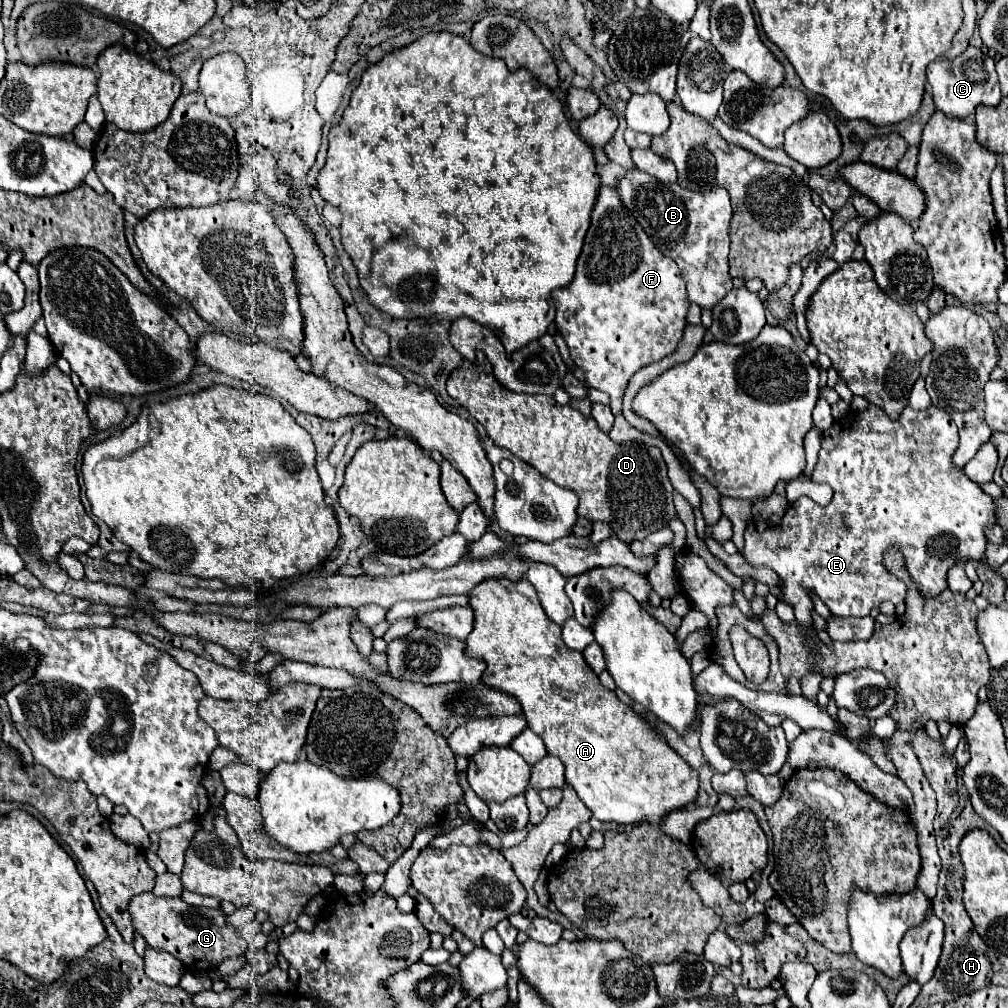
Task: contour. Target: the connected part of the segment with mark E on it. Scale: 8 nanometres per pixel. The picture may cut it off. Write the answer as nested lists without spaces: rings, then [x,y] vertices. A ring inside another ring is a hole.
[[[873,404],[863,412],[849,412],[823,432],[819,462],[813,470],[813,482],[823,482],[833,488],[831,502],[819,506],[809,496],[801,496],[787,508],[781,526],[751,518],[745,530],[743,558],[751,566],[767,566],[779,574],[783,580],[783,600],[795,608],[795,618],[803,622],[803,626],[813,626],[813,604],[807,590],[813,590],[835,616],[869,616],[869,612],[879,608],[885,600],[895,606],[903,604],[907,584],[885,568],[883,554],[887,550],[899,550],[903,554],[905,570],[923,598],[937,598],[947,588],[947,572],[951,566],[985,558],[985,528],[997,524],[995,500],[953,464],[957,446],[957,426],[951,416],[937,406],[923,412],[905,408],[897,420],[891,420]]]

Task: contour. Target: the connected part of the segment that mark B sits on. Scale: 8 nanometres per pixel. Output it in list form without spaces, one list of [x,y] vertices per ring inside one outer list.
[[[629,170],[627,176],[617,182],[617,188],[627,210],[635,214],[647,236],[665,256],[675,260],[681,268],[689,300],[699,304],[701,308],[715,308],[733,288],[727,264],[727,230],[731,220],[731,202],[727,190],[715,188],[715,194],[691,192],[683,190],[677,182],[665,184],[651,178],[649,174],[641,174],[639,170]]]

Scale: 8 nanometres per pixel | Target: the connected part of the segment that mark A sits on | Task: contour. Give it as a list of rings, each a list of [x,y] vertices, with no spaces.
[[[523,576],[519,578],[519,582],[511,582],[509,578],[489,578],[489,580],[483,580],[479,582],[479,586],[475,586],[475,590],[471,590],[469,594],[469,606],[473,608],[473,616],[475,616],[475,626],[473,626],[473,632],[467,636],[465,640],[465,654],[469,658],[477,658],[477,660],[483,660],[487,664],[481,680],[485,686],[489,688],[495,688],[495,690],[501,690],[509,696],[513,696],[521,708],[523,708],[523,714],[525,714],[525,720],[529,724],[529,728],[541,736],[545,748],[547,748],[547,754],[551,756],[557,756],[563,766],[565,766],[565,780],[567,784],[573,786],[573,790],[577,792],[577,796],[583,800],[583,804],[593,812],[593,816],[597,820],[603,820],[603,822],[615,822],[615,824],[621,824],[621,826],[629,826],[629,824],[639,824],[639,822],[651,822],[651,824],[657,824],[667,812],[671,810],[677,810],[677,808],[683,808],[687,804],[691,804],[695,798],[697,798],[697,788],[699,788],[699,782],[697,782],[697,774],[695,770],[691,770],[687,766],[687,762],[683,762],[667,744],[665,740],[661,738],[661,734],[657,734],[639,714],[635,714],[631,710],[631,706],[625,706],[617,696],[615,692],[607,690],[605,686],[601,686],[599,678],[595,676],[595,672],[583,662],[583,654],[577,652],[577,650],[571,650],[563,640],[561,640],[561,626],[557,626],[555,622],[551,622],[547,618],[547,614],[543,612],[541,604],[539,604],[539,598],[537,598],[537,592],[531,588],[531,582]]]

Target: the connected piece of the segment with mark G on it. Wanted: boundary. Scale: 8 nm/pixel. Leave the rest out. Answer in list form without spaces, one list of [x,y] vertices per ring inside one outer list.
[[[143,892],[131,898],[129,914],[133,918],[135,932],[145,938],[147,946],[173,954],[189,970],[209,972],[217,968],[221,960],[239,956],[247,950],[247,942],[235,928],[229,928],[225,924],[225,916],[219,908],[191,906],[181,898],[161,898],[153,892]]]

